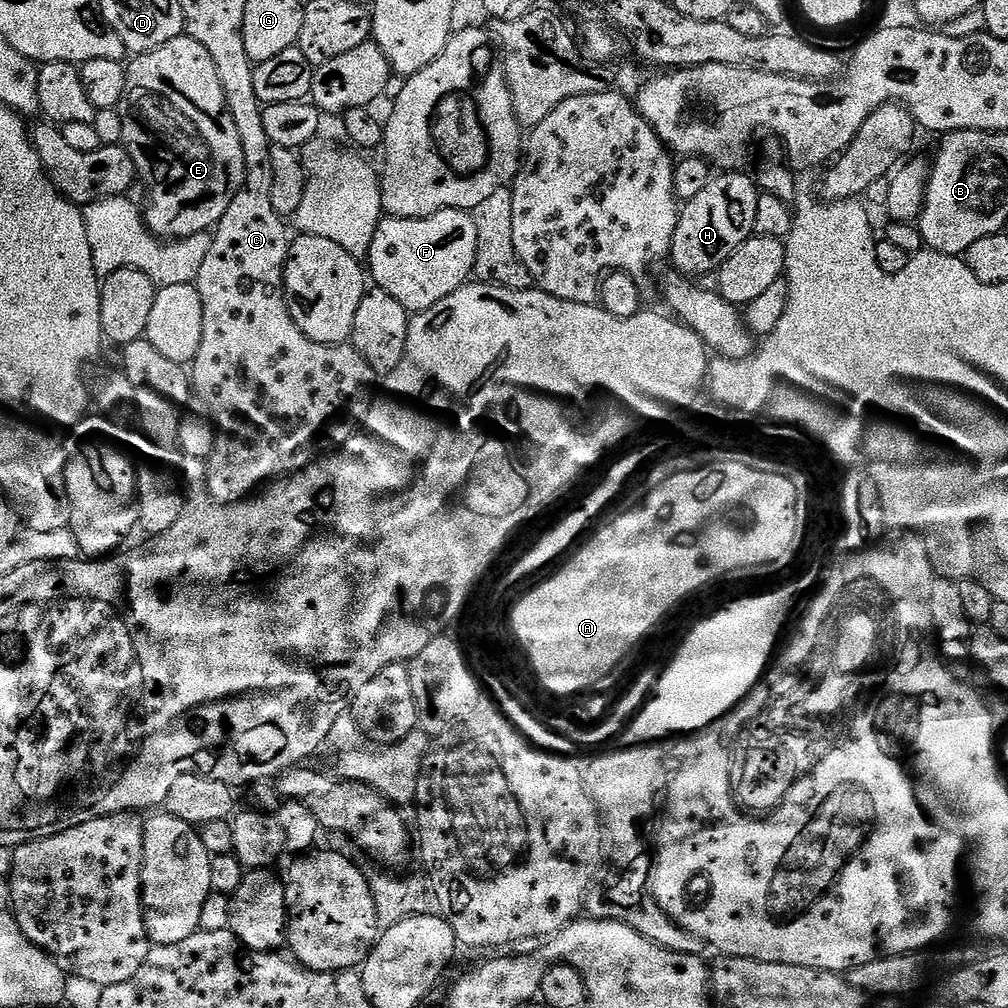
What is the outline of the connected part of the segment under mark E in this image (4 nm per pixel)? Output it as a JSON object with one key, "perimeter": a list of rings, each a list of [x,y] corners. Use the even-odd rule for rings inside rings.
{"perimeter":[[[187,34],[174,38],[162,46],[158,46],[153,52],[142,52],[135,57],[133,64],[127,65],[126,94],[122,94],[122,102],[119,106],[119,114],[122,118],[122,134],[124,135],[122,147],[134,158],[134,166],[138,179],[143,182],[146,189],[146,200],[149,200],[148,208],[143,209],[144,220],[148,224],[153,235],[166,241],[186,239],[192,234],[207,232],[215,229],[216,223],[226,214],[226,209],[244,187],[244,172],[246,170],[246,158],[242,154],[242,138],[238,138],[238,126],[234,126],[234,118],[230,118],[226,98],[222,94],[222,82],[218,82],[218,70],[214,66],[214,58],[210,58],[206,46]]]}

